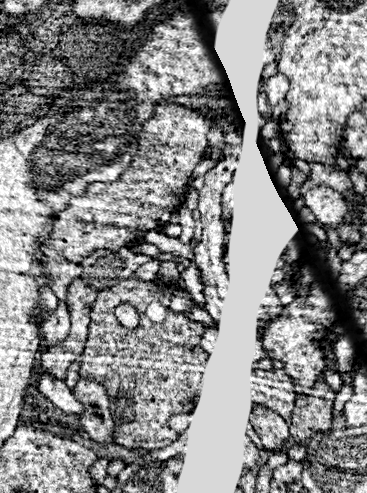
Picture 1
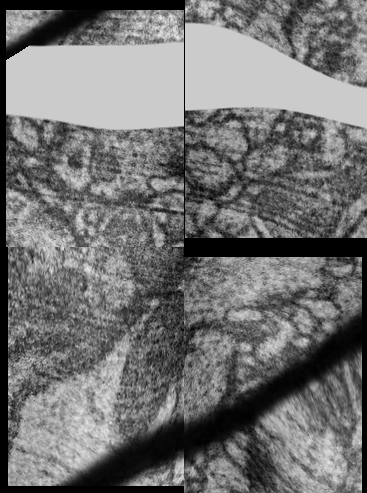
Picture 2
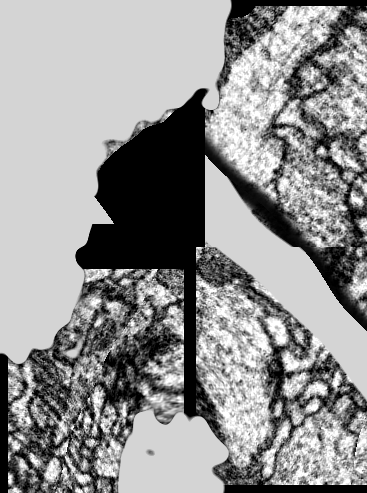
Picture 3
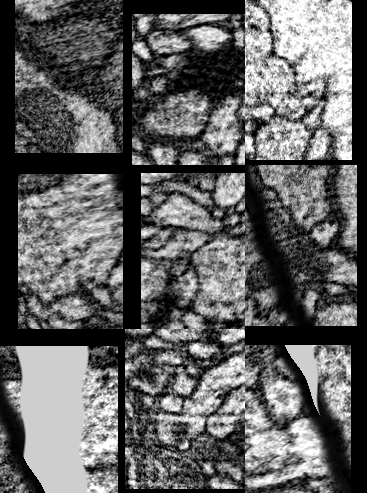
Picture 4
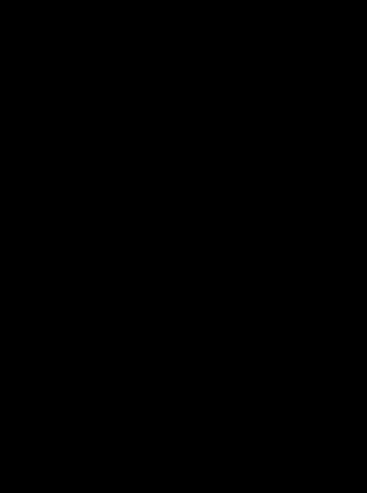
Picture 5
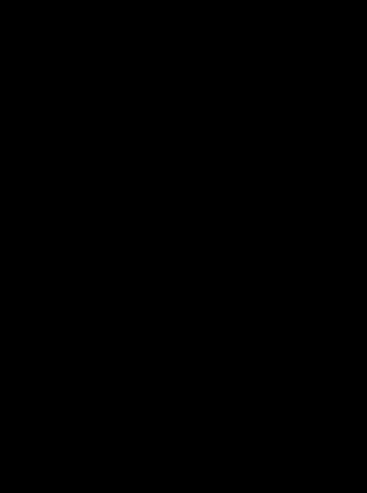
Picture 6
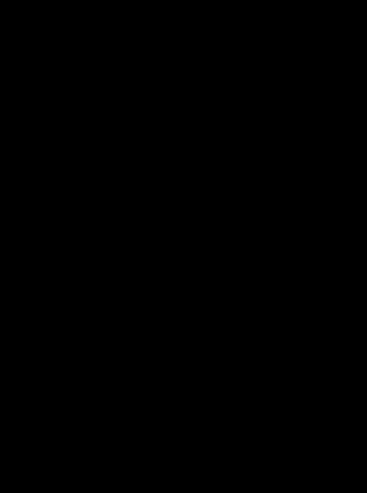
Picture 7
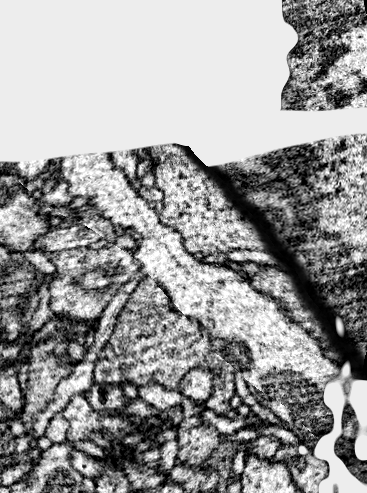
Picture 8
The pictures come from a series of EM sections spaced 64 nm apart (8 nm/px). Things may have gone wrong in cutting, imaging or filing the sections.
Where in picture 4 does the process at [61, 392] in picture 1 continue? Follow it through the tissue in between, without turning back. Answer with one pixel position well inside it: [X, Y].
[324, 234]

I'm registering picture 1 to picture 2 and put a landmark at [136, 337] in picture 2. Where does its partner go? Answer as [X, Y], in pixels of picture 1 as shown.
[67, 110]

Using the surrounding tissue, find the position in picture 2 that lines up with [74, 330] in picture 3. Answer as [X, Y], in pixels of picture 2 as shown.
[79, 151]

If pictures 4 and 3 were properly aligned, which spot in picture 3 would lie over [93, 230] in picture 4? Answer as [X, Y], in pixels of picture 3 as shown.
[287, 463]

